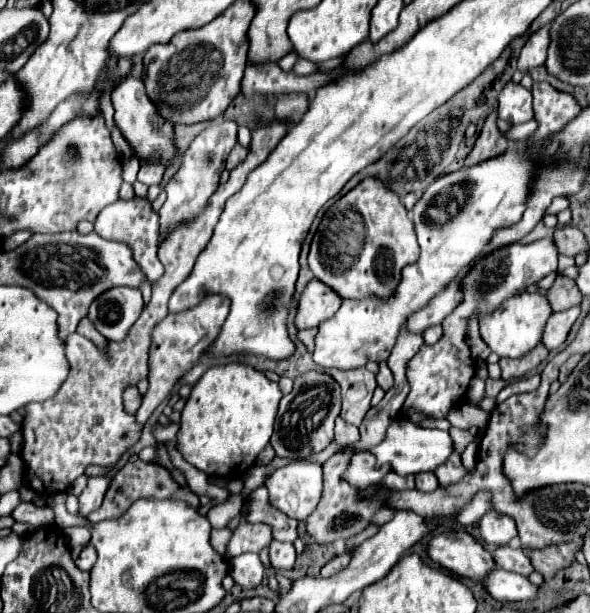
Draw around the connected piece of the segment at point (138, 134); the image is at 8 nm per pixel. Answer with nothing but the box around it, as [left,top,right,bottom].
[111,74,177,166]

